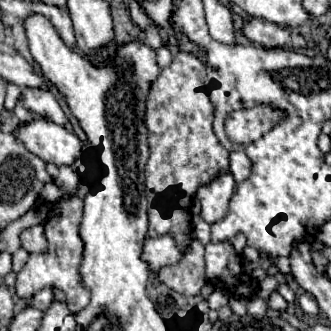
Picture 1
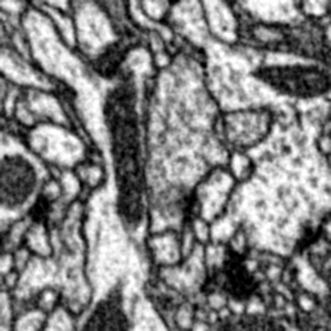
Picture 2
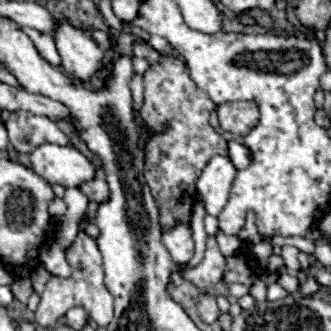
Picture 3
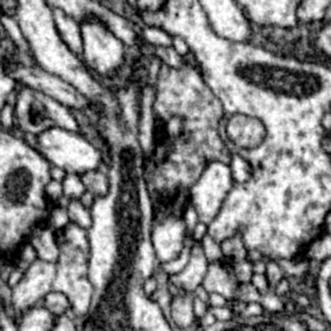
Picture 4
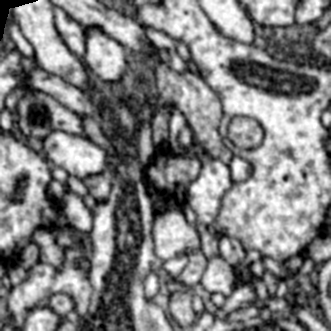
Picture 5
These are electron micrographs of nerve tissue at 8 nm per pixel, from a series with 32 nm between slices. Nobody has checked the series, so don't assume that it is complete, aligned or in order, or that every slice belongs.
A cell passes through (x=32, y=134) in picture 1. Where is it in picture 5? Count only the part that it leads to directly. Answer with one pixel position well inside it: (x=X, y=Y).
(x=79, y=156)

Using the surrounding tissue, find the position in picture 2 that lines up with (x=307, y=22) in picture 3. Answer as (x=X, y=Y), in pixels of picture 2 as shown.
(x=329, y=47)

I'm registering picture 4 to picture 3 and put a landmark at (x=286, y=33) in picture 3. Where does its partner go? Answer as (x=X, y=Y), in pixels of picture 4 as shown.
(x=306, y=55)

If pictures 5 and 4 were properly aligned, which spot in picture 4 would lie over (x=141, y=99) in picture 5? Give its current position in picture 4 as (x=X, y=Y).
(x=141, y=99)

